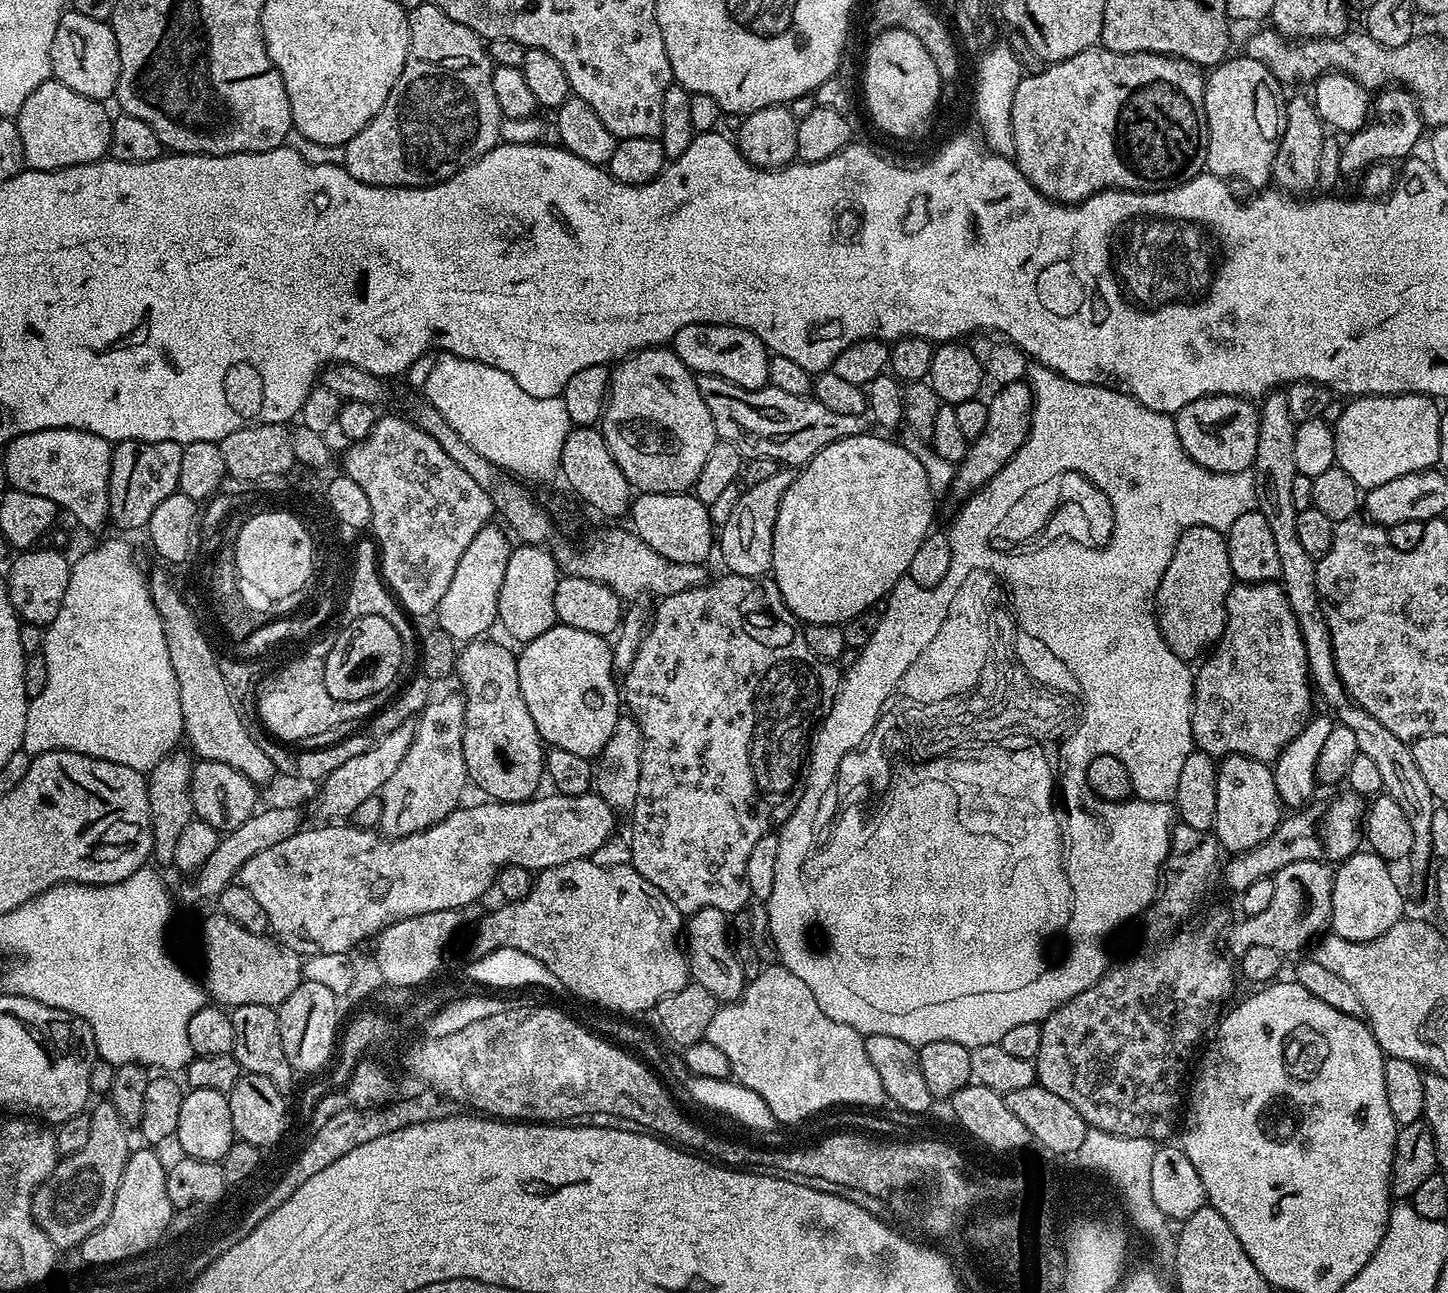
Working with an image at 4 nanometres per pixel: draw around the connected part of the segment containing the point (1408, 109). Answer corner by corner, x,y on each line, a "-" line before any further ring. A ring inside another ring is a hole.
1388,86
1375,97
1374,107
1371,109
1368,123
1356,132
1351,133
1341,143
1341,177
1363,177
1364,171
1371,164
1381,162
1400,162
1411,157
1420,135
1426,132
1426,125
1420,114
1420,106
1416,97
1403,86

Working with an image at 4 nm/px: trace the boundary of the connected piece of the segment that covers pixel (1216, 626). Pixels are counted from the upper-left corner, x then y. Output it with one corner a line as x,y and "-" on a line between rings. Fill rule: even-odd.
1192,526
1184,529
1172,551
1170,566
1166,566
1166,574
1162,574
1156,591
1156,621
1160,623
1160,632
1164,635
1164,641
1168,643
1175,656
1181,656
1183,660
1189,662
1195,661
1195,656
1203,657
1219,640
1220,635
1224,633
1226,622
1226,598
1233,583
1234,577
1225,533
1210,526

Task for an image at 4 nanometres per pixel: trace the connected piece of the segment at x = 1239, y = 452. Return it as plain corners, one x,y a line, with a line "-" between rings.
1203,396
1182,406
1174,419
1186,454
1198,462
1198,466
1221,473
1246,472
1255,465
1260,414
1251,399
1242,396

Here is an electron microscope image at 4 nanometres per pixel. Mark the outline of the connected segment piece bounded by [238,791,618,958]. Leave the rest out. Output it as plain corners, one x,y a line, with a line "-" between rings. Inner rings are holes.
595,791
587,792
581,796
544,795
540,794
531,800
523,800
517,804
484,802
488,804
472,804
469,808
461,806
454,809
445,820
439,820
434,826
409,836
385,836
379,831
349,826
344,822
328,822
325,823
328,824
325,828
306,829
307,827
305,827
303,830
298,830
290,838
286,838
286,842
278,842
278,846
270,846
270,850
262,850
262,854
254,854
254,858
250,858
240,867
238,883
246,886
246,890
250,890
250,894
254,894
254,898
258,898
262,910
266,910
271,935
290,950
300,953
301,957
304,958
314,954
348,954
351,953
351,948
358,947
363,940
369,939
368,941
371,941
379,936
382,929
399,920
414,918
422,914
434,914
438,910
461,908
467,904
480,902
480,899
487,894
488,888
490,892
490,889
495,885
497,874
508,864
522,866
533,874
539,874
547,868
562,866
562,862
587,860
594,854
594,850
598,850
598,846
602,846
607,840
611,840
617,831
617,813
613,812
611,806
601,796
597,796

